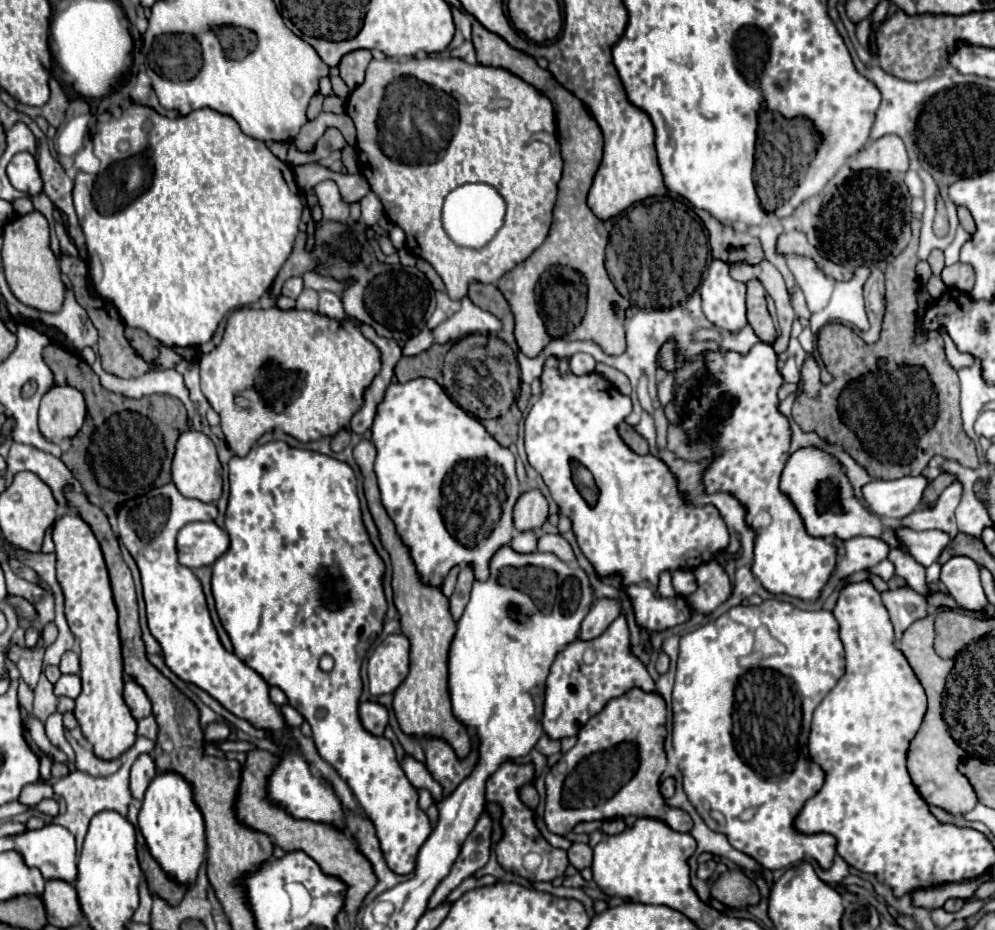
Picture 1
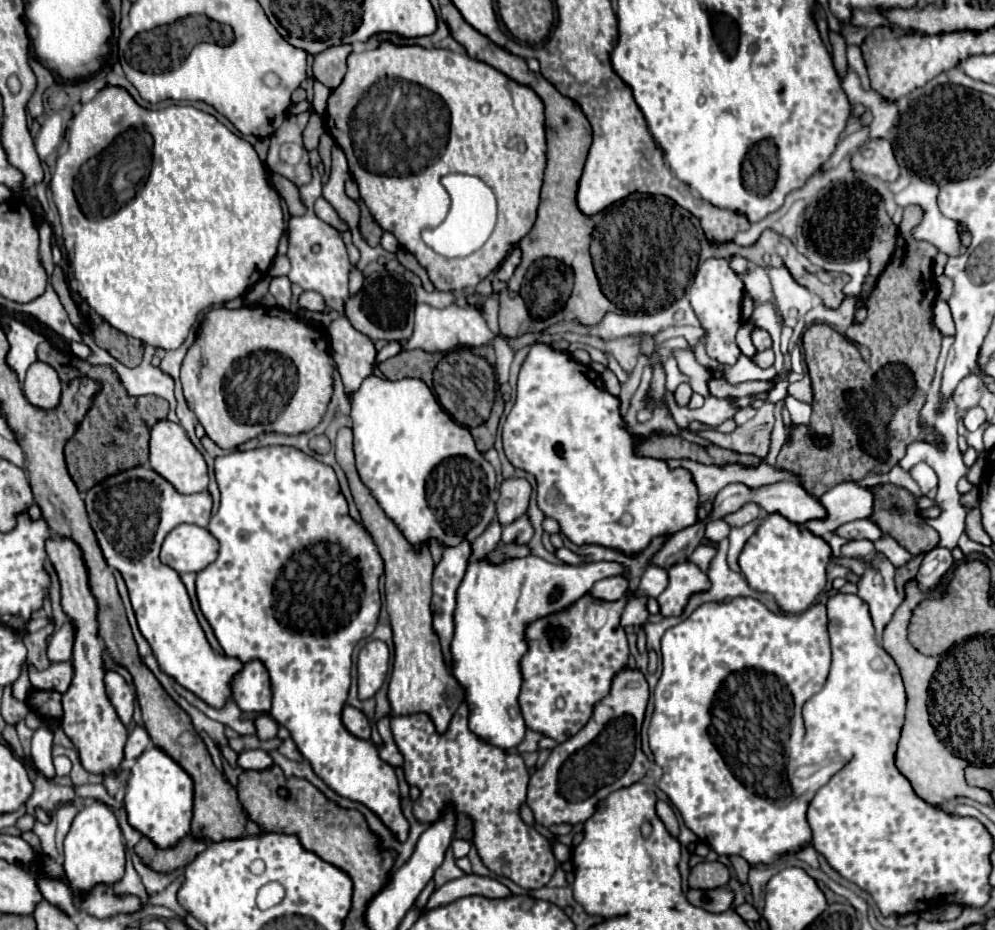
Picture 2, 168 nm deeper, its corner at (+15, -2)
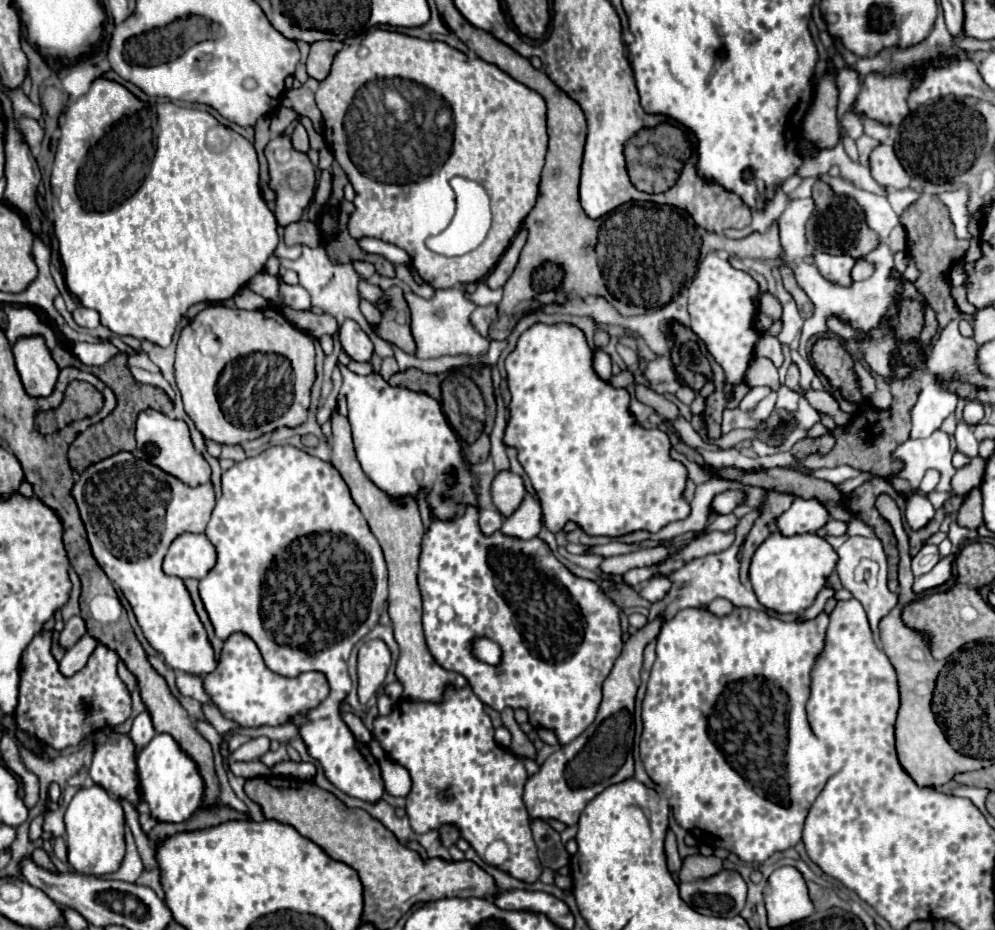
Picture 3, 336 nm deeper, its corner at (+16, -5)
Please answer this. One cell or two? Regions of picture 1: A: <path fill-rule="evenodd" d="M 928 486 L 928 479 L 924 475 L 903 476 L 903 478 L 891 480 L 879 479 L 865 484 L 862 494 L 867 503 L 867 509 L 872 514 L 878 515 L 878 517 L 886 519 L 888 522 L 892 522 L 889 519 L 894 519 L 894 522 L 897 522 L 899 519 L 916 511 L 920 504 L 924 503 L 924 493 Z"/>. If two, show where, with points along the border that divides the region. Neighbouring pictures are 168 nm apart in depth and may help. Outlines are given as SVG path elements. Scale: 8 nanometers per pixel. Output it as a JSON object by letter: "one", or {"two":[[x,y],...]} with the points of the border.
{"A":"one"}

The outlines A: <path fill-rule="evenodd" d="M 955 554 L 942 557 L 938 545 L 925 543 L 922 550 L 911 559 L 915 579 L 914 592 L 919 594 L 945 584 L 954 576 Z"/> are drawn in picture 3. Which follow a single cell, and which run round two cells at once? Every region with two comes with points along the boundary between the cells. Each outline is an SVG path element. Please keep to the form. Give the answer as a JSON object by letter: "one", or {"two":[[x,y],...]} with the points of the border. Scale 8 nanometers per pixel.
{"A":{"two":[[942,558],[929,571],[915,578]]}}

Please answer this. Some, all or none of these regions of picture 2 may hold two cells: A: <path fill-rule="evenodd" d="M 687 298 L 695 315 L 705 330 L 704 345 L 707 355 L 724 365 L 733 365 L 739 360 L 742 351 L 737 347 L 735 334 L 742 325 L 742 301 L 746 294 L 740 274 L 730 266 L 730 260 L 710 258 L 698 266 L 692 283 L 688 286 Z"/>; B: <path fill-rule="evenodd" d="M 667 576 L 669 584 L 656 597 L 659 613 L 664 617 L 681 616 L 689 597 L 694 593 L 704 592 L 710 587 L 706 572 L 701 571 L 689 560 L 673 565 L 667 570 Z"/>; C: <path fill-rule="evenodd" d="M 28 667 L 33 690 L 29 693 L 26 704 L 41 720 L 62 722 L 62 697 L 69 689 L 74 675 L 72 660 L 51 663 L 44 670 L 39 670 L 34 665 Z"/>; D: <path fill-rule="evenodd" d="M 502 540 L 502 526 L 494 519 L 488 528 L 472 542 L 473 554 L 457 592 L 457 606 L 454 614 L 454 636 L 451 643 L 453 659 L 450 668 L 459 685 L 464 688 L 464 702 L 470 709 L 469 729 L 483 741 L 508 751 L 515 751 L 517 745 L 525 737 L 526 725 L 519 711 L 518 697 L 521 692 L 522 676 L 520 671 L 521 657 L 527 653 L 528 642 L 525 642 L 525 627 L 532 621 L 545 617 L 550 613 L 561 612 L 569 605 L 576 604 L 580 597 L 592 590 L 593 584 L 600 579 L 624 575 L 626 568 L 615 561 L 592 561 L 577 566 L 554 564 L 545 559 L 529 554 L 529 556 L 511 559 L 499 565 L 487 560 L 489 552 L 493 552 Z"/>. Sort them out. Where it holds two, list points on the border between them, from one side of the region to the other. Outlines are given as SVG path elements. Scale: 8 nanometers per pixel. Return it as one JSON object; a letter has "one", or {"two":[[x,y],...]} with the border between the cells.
{"A":"one","B":"one","C":{"two":[[33,688],[52,688],[62,694]]},"D":"one"}

